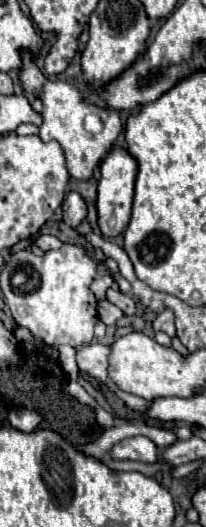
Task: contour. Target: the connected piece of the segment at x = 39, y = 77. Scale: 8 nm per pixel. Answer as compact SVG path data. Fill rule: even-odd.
M20 50L22 56L22 66L18 72L18 78L22 82L24 92L34 94L36 98L42 100L42 124L40 124L40 138L44 142L56 140L66 156L66 168L70 172L70 176L78 178L78 180L88 180L92 178L92 170L94 166L110 152L114 140L118 138L118 134L122 132L122 122L116 110L104 110L92 102L84 100L84 94L80 90L74 90L74 84L70 82L62 82L62 80L48 80L42 70L36 66L34 56L28 50ZM86 114L98 114L102 118L104 130L100 134L92 134L84 128L84 118Z

